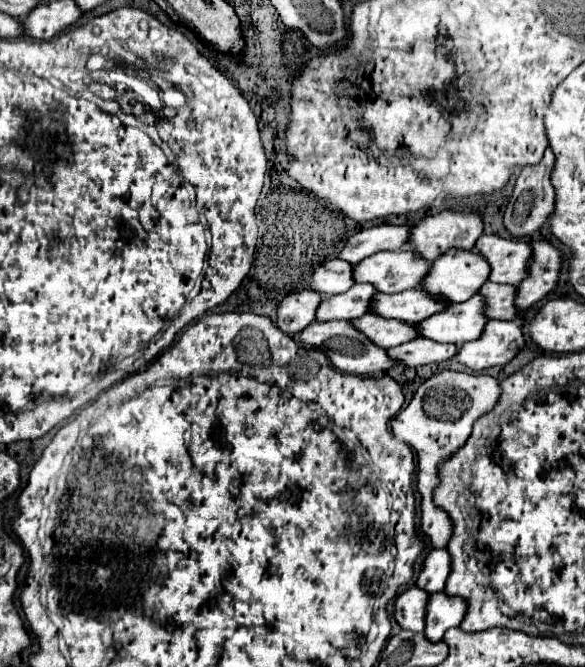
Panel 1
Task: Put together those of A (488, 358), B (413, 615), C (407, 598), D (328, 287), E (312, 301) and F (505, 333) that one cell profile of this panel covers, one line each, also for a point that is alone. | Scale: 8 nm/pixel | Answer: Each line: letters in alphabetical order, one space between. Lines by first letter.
A F
B C
D
E

